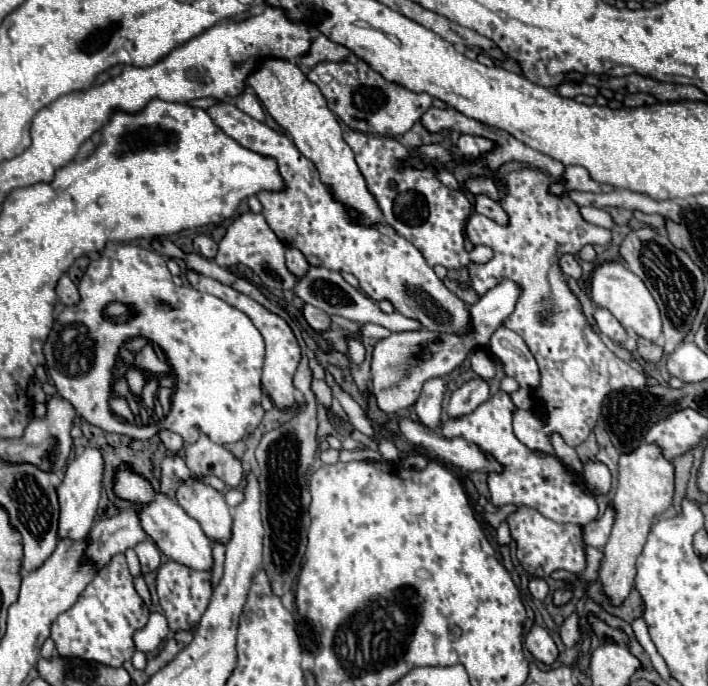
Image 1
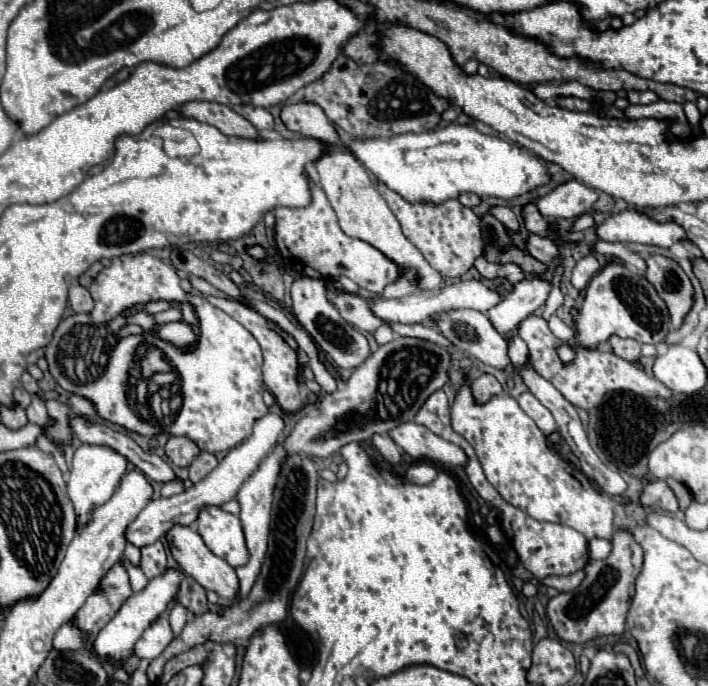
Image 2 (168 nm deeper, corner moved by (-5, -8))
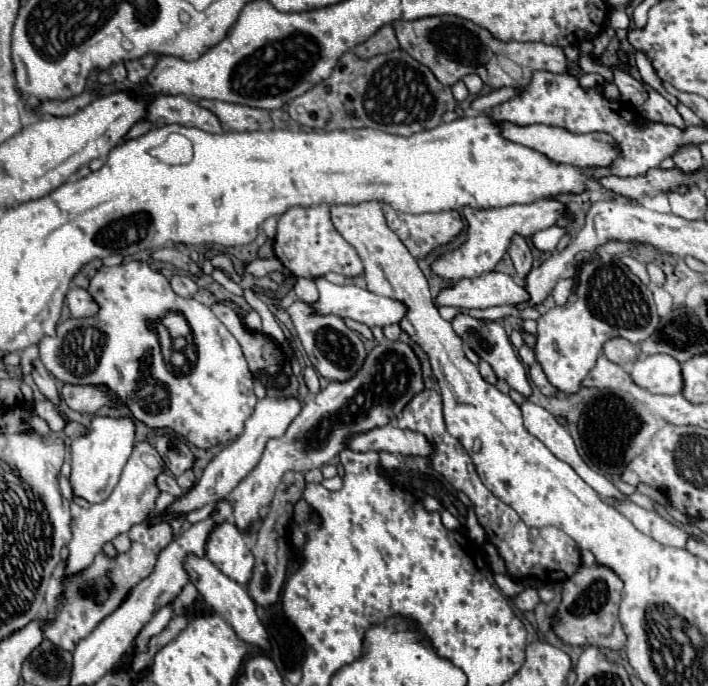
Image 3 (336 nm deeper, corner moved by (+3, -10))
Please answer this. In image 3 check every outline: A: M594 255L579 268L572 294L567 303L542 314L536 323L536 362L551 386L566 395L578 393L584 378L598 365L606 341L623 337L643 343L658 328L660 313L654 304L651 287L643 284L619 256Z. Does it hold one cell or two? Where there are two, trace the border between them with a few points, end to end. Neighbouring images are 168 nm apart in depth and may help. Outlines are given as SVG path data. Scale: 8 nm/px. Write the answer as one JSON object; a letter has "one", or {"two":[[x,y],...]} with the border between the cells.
{"A":"one"}

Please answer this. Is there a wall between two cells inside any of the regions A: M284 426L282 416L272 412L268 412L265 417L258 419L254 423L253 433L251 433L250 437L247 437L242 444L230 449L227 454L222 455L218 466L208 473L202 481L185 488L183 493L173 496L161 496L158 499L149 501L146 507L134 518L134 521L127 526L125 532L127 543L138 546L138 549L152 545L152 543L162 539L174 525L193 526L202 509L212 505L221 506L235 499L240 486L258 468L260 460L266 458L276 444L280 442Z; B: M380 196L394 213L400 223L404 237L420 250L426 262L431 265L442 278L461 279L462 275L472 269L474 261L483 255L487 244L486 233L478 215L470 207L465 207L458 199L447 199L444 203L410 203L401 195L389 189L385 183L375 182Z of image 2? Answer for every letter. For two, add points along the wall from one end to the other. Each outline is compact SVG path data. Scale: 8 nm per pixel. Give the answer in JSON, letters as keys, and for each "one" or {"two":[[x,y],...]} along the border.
{"A":"one","B":"one"}

